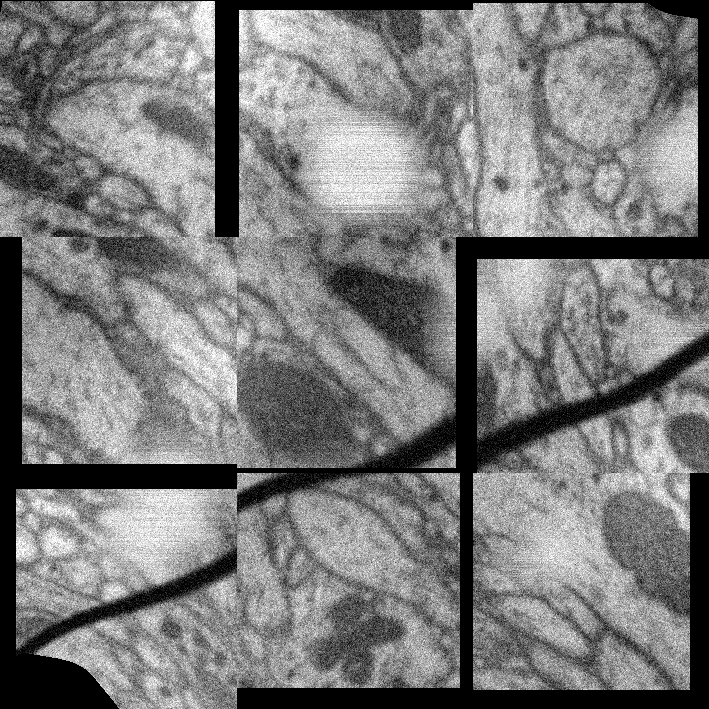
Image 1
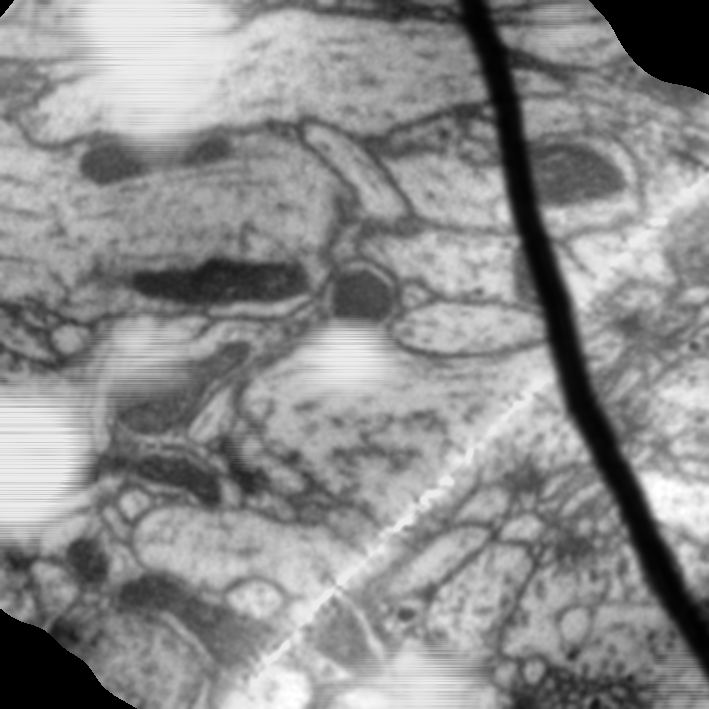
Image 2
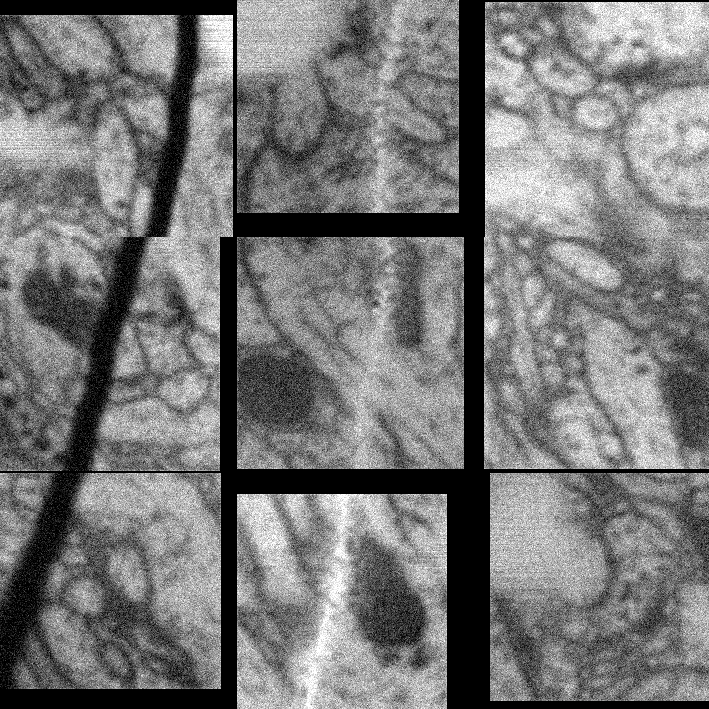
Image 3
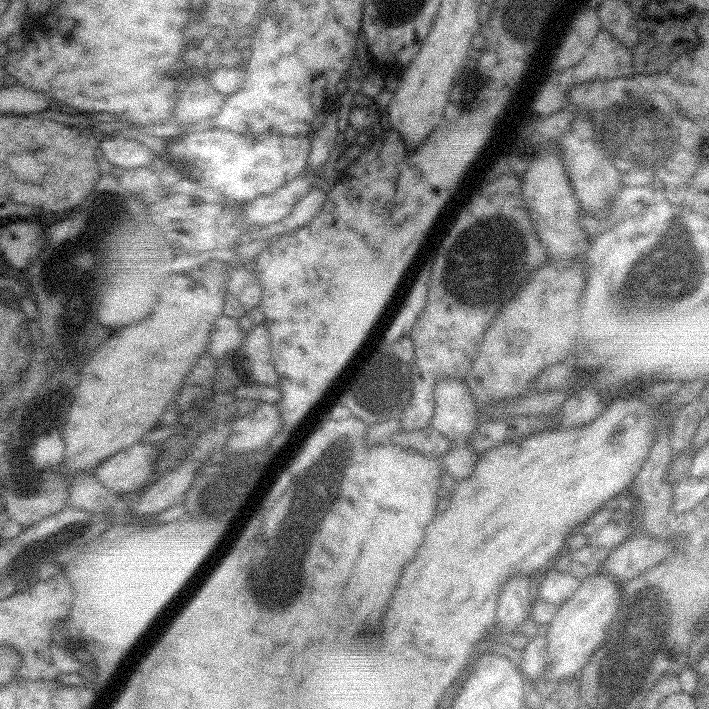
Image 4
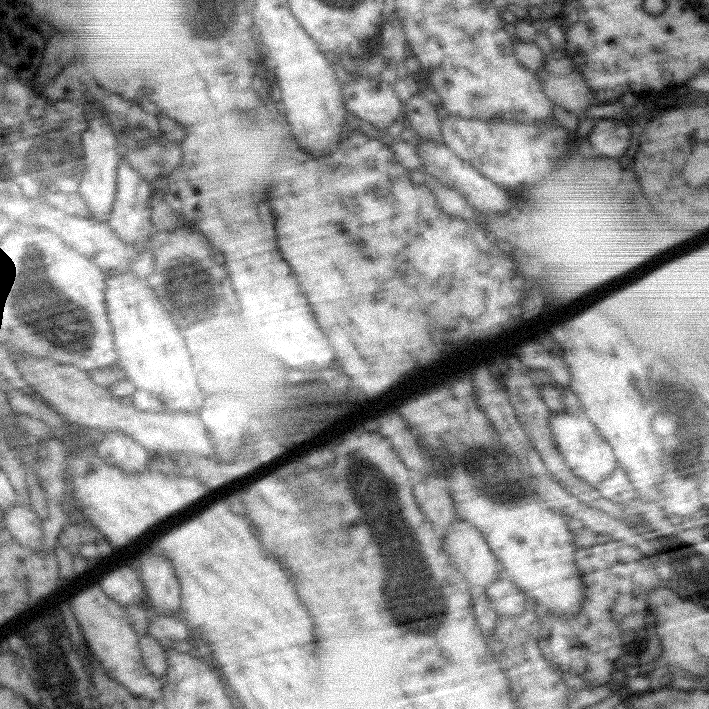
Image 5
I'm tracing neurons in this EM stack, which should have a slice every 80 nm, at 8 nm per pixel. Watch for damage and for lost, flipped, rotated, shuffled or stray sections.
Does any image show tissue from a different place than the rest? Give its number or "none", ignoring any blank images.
none

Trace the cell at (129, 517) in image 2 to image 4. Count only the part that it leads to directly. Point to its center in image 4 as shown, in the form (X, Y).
(124, 473)

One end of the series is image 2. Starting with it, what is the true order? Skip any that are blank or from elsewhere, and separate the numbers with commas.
2, 4, 5, 3, 1

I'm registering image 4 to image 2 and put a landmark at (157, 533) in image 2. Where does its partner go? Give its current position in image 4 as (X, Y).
(105, 427)

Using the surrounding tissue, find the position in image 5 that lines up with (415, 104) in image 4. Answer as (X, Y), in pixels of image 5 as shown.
(319, 89)

